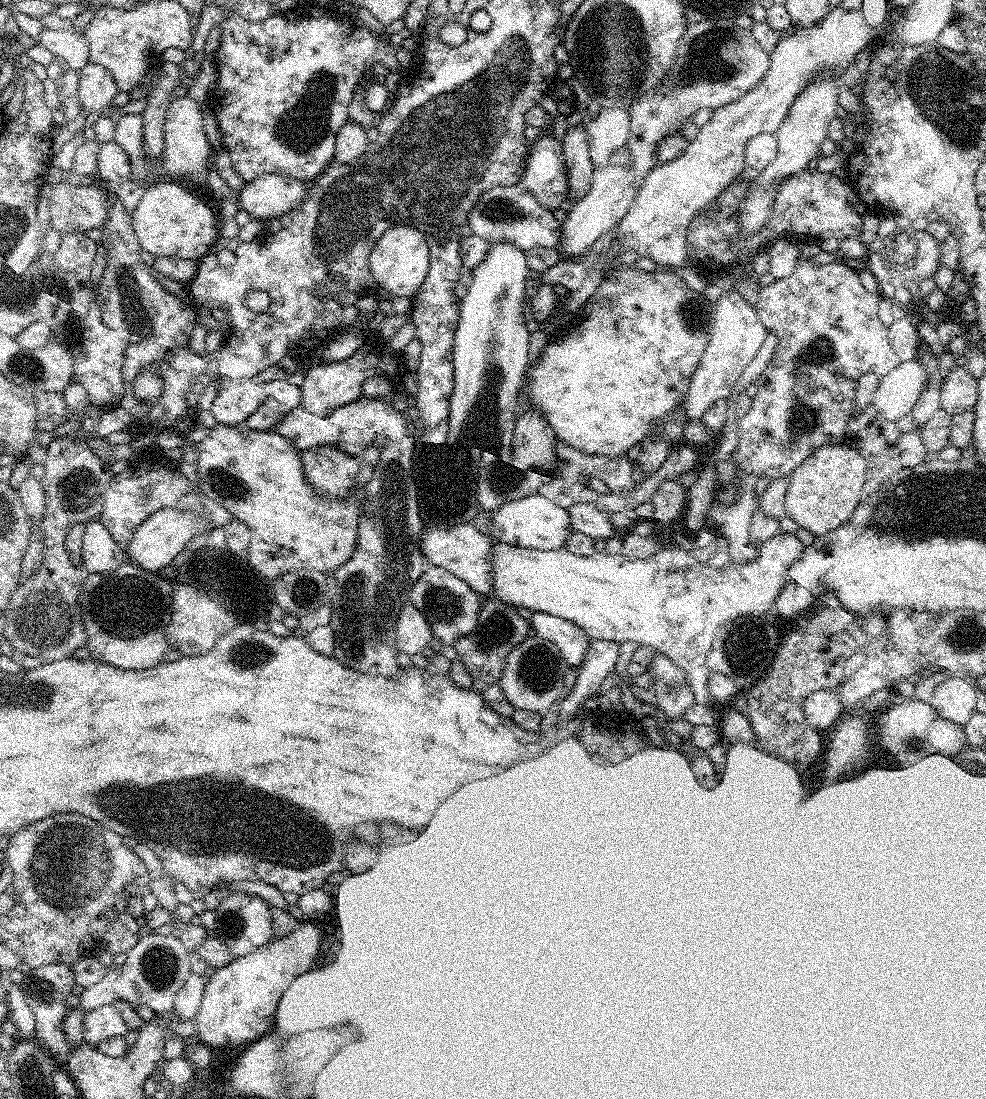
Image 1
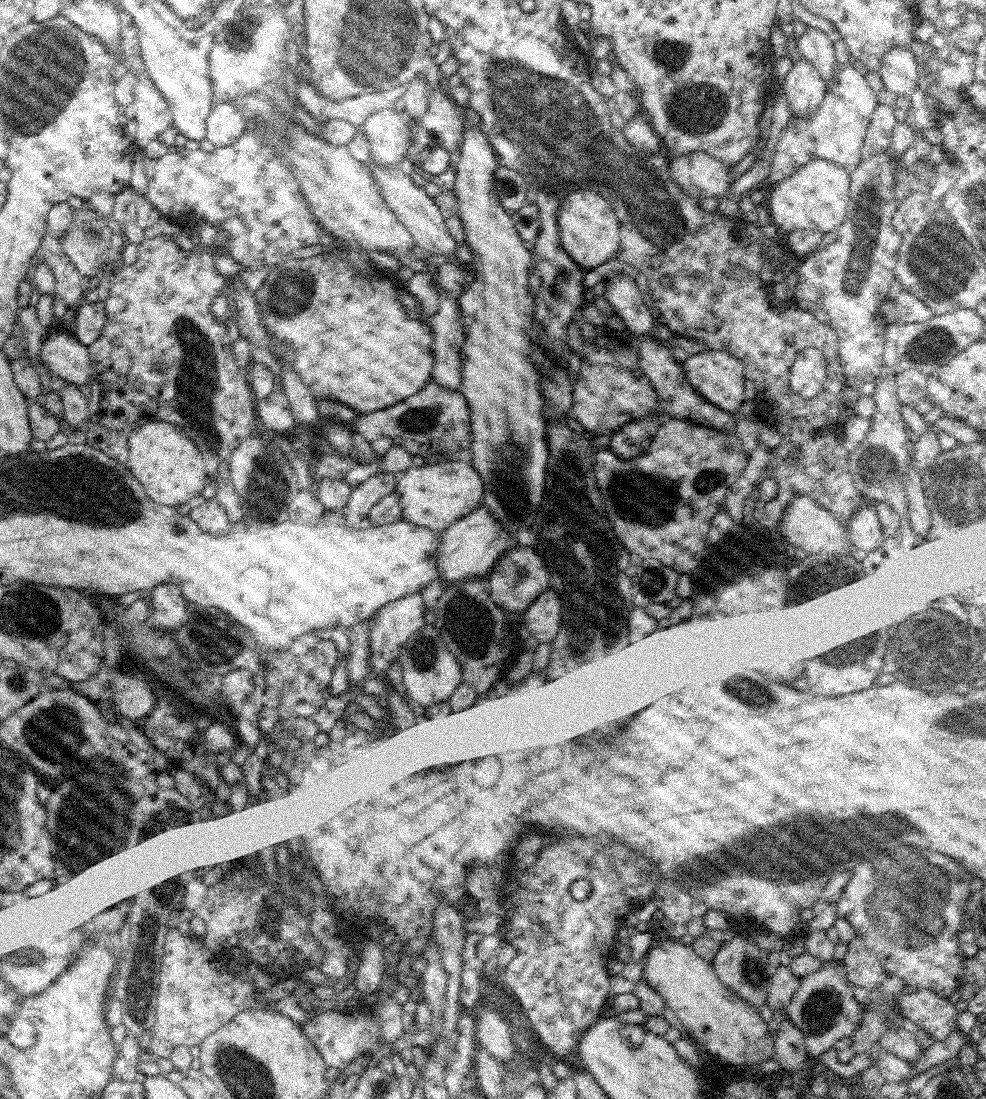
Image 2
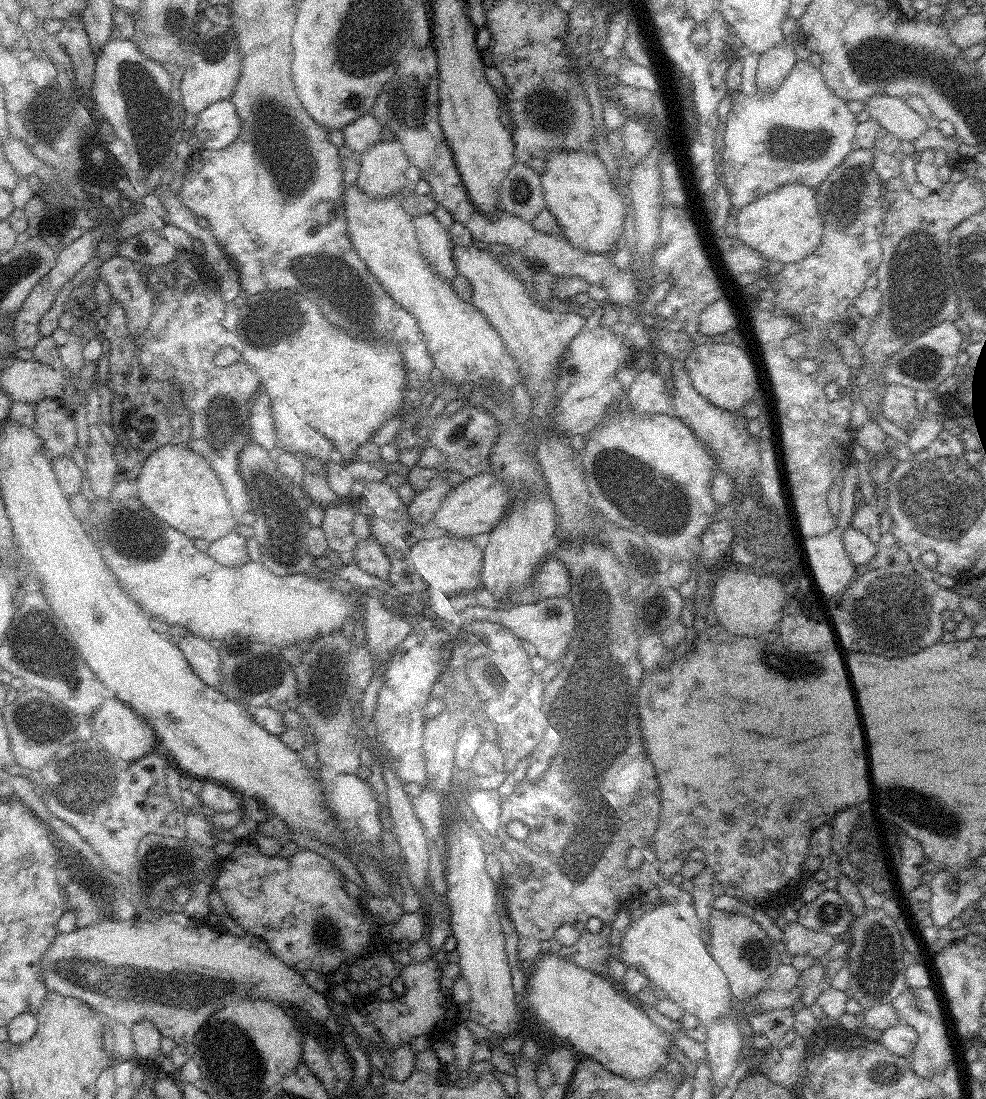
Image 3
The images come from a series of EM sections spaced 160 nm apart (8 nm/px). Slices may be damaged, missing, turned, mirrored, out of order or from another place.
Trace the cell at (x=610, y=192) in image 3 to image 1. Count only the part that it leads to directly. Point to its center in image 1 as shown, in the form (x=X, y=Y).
(x=398, y=262)

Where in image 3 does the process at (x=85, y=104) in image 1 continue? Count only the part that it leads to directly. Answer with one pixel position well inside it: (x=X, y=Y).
(x=894, y=116)

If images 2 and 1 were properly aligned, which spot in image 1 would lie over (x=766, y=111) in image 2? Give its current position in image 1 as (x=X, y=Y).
(x=225, y=139)

